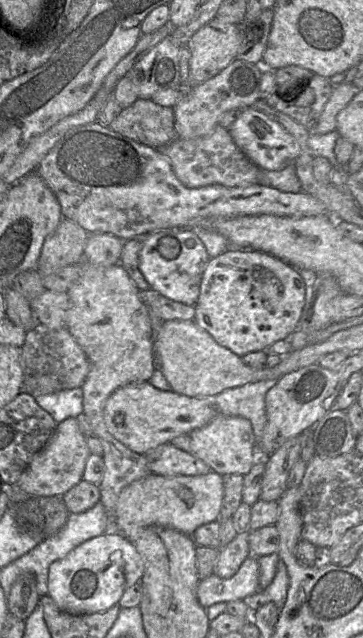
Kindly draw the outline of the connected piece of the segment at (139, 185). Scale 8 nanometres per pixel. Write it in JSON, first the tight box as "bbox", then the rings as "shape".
{"bbox":[35,121,329,241],"shape":[[[95,121],[68,131],[41,160],[35,172],[55,194],[63,218],[79,224],[88,234],[107,233],[125,241],[164,228],[185,228],[191,220],[205,217],[275,215],[307,217],[329,215],[326,205],[308,193],[279,191],[263,184],[226,187],[212,184],[198,188],[183,185],[167,158],[157,149],[138,143]]]}

